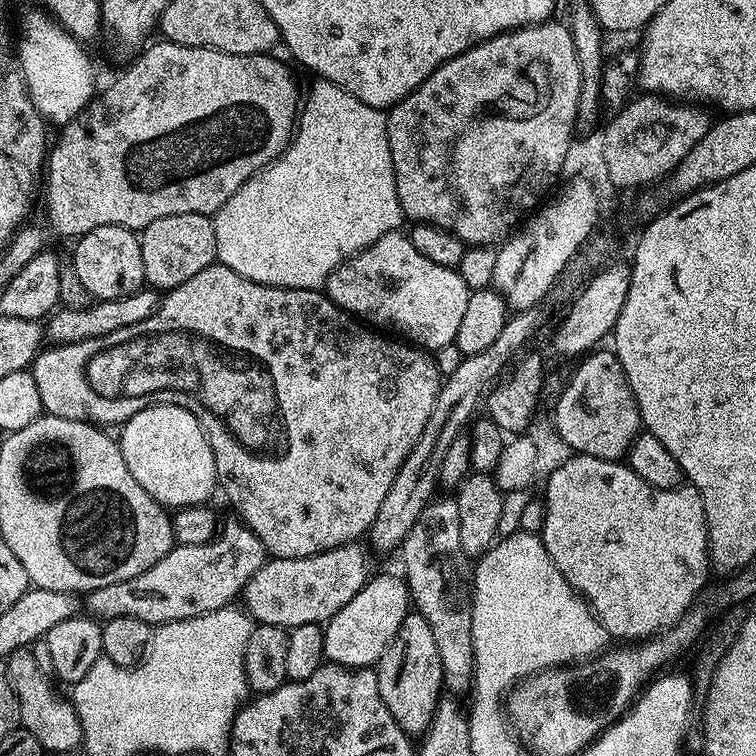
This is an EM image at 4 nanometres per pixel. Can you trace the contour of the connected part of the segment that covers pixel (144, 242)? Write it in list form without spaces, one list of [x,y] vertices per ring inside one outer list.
[[[202,212],[170,214],[166,218],[158,218],[142,229],[139,238],[144,278],[156,290],[177,288],[182,282],[194,278],[198,270],[206,270],[206,266],[210,266],[216,260],[212,223]]]

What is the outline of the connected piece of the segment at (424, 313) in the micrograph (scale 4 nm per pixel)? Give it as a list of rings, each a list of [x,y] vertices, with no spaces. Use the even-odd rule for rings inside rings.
[[[400,230],[385,232],[367,248],[347,257],[328,275],[326,295],[339,308],[377,329],[393,328],[397,337],[407,338],[413,345],[425,350],[437,350],[455,341],[458,322],[462,322],[462,313],[466,310],[470,289],[456,268],[430,262],[413,246],[411,239],[402,233]]]

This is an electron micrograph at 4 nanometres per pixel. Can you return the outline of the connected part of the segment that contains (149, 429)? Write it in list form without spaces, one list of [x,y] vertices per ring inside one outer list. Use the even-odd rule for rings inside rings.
[[[154,404],[150,408],[132,413],[129,420],[123,421],[121,428],[124,429],[121,430],[120,436],[118,435],[118,443],[126,470],[130,470],[134,482],[138,482],[138,486],[142,486],[142,490],[146,490],[150,498],[154,498],[168,510],[189,508],[192,504],[208,502],[212,491],[218,488],[218,477],[214,466],[214,454],[194,414],[173,404]]]

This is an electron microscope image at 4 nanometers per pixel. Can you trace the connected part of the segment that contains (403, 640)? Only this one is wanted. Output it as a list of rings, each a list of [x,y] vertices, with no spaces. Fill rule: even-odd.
[[[409,611],[408,617],[396,631],[396,637],[388,641],[381,651],[380,659],[374,665],[374,671],[380,702],[386,709],[387,715],[403,732],[409,734],[427,732],[442,696],[440,688],[442,692],[444,671],[426,618],[422,618],[420,612]]]

